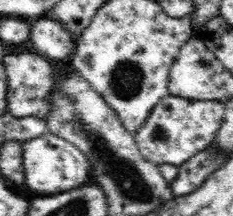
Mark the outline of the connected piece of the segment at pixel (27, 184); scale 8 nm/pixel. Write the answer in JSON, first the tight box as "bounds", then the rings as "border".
{"bounds":[22,132,91,195],"border":[[[47,132],[41,137],[31,138],[29,141],[22,142],[22,157],[25,179],[23,185],[25,189],[33,191],[33,193],[41,193],[41,195],[54,195],[60,192],[66,192],[73,188],[85,185],[89,179],[91,180],[89,161],[81,150]]]}

